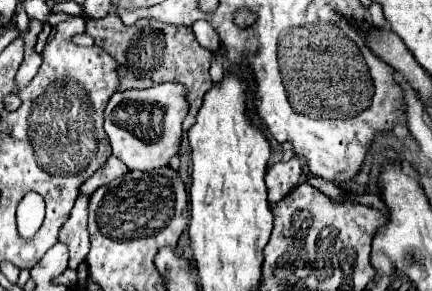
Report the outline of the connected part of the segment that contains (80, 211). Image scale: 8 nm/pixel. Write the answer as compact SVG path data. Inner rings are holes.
M82 196L76 200L70 212L70 218L60 228L60 234L58 234L58 240L66 244L70 250L70 262L68 262L70 270L78 270L78 266L82 264L82 260L90 250L90 238L86 230L86 202L88 202L88 196Z

